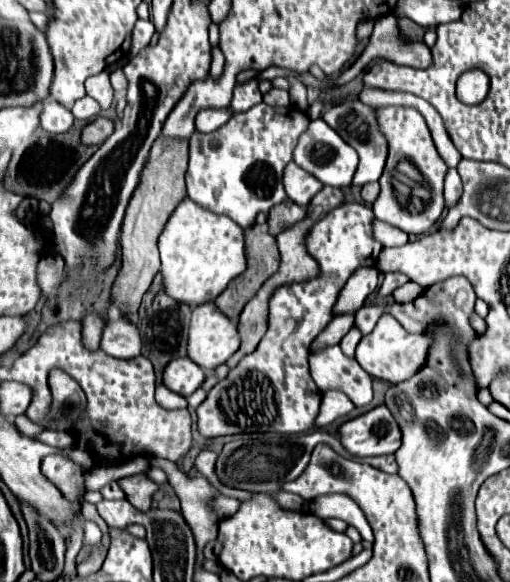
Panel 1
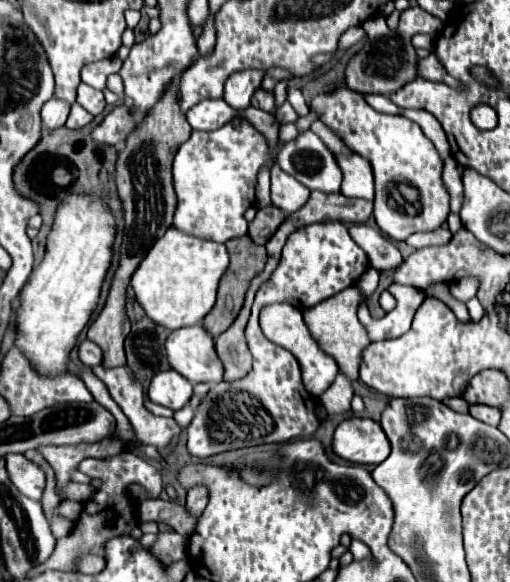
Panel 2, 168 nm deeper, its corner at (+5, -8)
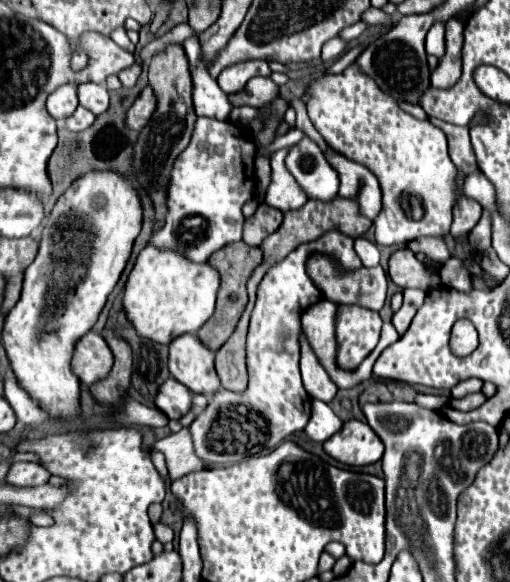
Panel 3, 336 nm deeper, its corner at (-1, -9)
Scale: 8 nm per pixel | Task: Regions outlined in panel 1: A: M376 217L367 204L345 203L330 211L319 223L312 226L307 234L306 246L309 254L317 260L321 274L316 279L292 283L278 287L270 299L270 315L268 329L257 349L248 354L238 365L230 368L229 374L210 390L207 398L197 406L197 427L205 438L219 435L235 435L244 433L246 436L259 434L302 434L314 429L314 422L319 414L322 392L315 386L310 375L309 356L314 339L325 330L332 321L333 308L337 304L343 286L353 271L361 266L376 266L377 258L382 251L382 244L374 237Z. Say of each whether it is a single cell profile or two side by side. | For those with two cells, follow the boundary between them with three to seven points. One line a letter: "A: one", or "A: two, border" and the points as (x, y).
A: one

